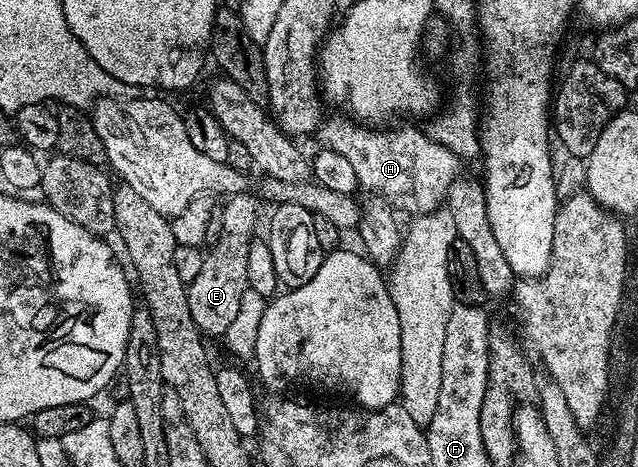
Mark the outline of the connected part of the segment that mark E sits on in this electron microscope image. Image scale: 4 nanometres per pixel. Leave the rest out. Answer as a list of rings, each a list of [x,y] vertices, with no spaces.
[[[249,191],[236,192],[229,197],[227,203],[221,205],[224,223],[221,224],[221,235],[216,244],[208,248],[204,255],[204,267],[192,282],[186,285],[188,294],[188,310],[192,310],[192,322],[196,322],[198,331],[203,337],[225,337],[228,326],[236,319],[240,306],[240,298],[249,289],[248,250],[256,239],[254,227],[258,224],[257,195],[250,196]]]

